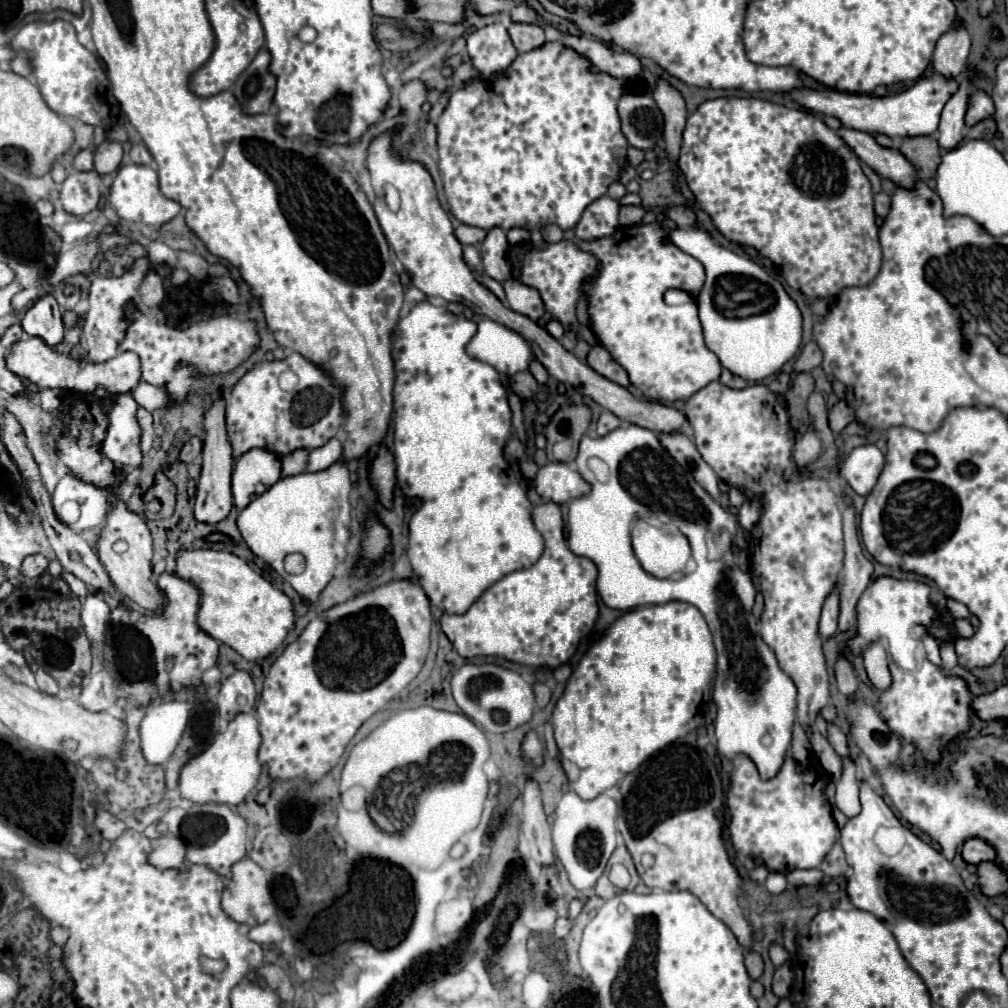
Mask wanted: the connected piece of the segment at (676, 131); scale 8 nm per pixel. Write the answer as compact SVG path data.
M666 80L658 82L658 88L654 90L654 100L660 106L660 112L664 114L664 144L666 144L666 154L670 162L674 164L676 172L676 162L678 162L678 152L682 146L682 132L684 124L688 118L684 98L680 92L676 92Z

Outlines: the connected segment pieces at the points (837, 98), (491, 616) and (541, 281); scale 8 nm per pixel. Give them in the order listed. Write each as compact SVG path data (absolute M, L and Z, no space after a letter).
M932 74L928 78L920 78L912 88L894 94L894 96L868 96L868 94L850 94L838 90L810 90L810 88L794 88L788 96L798 102L802 108L834 116L846 128L854 128L868 134L884 134L884 136L926 136L934 134L940 122L940 112L948 98L956 92L958 82L946 80L940 74Z
M558 504L536 506L532 520L546 542L540 560L492 584L466 614L442 614L440 626L460 656L502 656L526 666L558 668L570 660L580 638L594 626L598 618L596 566L568 548Z
M562 240L558 244L548 244L544 250L528 250L522 256L522 268L520 268L520 280L532 288L536 288L546 304L546 310L558 318L568 330L572 330L574 334L578 334L578 320L576 320L576 302L582 296L580 290L584 286L584 282L588 282L594 272L598 268L598 260L576 248L574 242Z

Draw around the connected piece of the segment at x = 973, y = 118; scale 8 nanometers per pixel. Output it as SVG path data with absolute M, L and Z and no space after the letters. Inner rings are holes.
M974 90L970 94L970 100L968 100L968 110L966 110L966 118L964 118L966 126L974 126L976 122L980 122L988 116L994 116L992 98L982 90Z

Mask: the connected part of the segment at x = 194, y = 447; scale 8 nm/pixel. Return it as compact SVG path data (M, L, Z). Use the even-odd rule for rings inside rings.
M194 436L194 438L190 438L190 440L186 442L186 446L180 450L178 460L180 462L192 463L200 456L200 452L202 452L202 438Z

